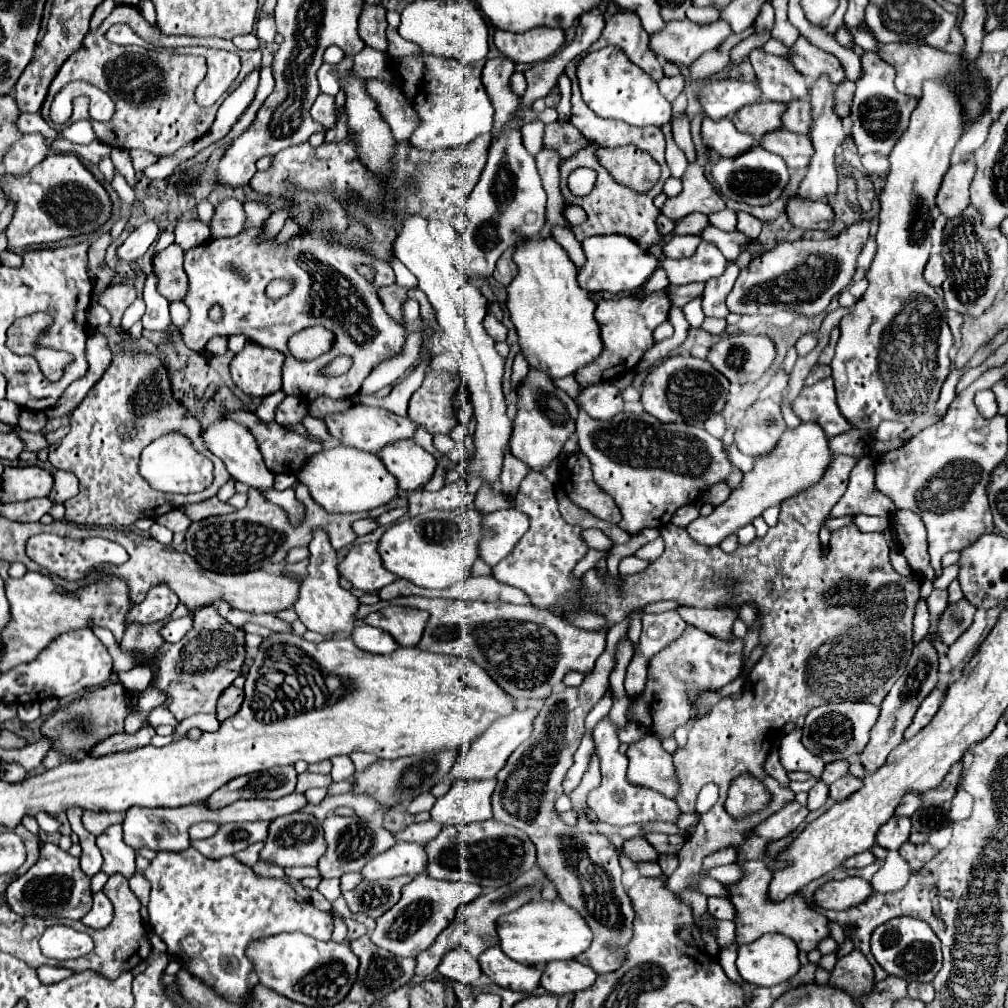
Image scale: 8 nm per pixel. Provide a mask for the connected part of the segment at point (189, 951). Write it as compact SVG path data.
M186 848L182 852L158 852L148 870L144 870L144 876L152 884L148 904L150 926L166 942L168 954L178 956L196 978L216 988L224 998L232 1002L244 1002L248 992L258 984L258 976L244 954L246 946L252 940L280 932L302 932L314 936L316 940L332 938L334 920L330 914L314 908L286 882L254 874L250 866L244 866L234 856L210 860L202 858L202 854L198 854L194 848Z

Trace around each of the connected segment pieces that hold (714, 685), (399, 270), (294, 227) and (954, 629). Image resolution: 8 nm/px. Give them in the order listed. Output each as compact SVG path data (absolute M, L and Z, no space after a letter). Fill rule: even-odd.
M688 626L684 634L670 644L668 648L660 650L650 660L650 674L646 690L640 694L642 700L650 702L648 710L652 716L650 730L660 736L672 736L676 726L688 722L688 700L686 694L698 690L718 690L720 686L732 682L742 670L742 640L722 642L694 626Z
M396 256L392 257L391 266L394 268L394 272L396 272L396 282L398 282L400 286L416 286L416 284L418 284L416 278L406 270L406 266L404 266Z
M288 218L285 222L284 227L278 234L278 242L285 242L291 236L300 232L300 226L297 222L293 221L292 219Z
M962 598L956 604L948 604L946 610L942 612L940 620L938 620L938 636L946 646L952 646L958 636L968 630L968 626L974 620L974 612L976 608L970 606L970 602L966 602L966 598Z

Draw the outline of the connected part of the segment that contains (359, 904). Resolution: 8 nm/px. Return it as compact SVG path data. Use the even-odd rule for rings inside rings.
M398 876L392 880L374 880L374 882L364 880L352 892L346 892L344 898L354 914L360 912L370 918L380 918L400 900L402 886L406 886L406 882L410 880L412 880L410 876Z

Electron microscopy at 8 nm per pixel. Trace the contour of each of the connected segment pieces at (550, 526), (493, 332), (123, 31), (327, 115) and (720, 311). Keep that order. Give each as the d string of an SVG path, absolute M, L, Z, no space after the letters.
M530 472L522 480L514 502L514 508L522 510L530 518L530 528L518 540L518 546L514 546L514 550L492 568L492 576L502 584L524 590L532 606L538 610L560 608L564 600L572 596L582 598L584 582L582 578L574 576L574 566L586 556L590 548L582 540L582 528L568 524L560 516L552 482L540 472Z
M487 313L482 324L486 330L486 334L490 335L496 342L506 340L506 328L504 328L504 324L496 320L496 316L492 313Z
M114 24L108 32L106 32L106 40L108 42L114 42L114 44L120 44L120 46L144 46L144 48L148 48L148 50L156 50L152 44L148 44L148 42L144 42L140 36L136 36L132 30L130 30L130 26L126 26L126 24Z
M320 94L316 98L310 114L316 122L322 122L326 128L332 128L334 126L334 98L326 96L326 94Z
M728 264L728 268L724 270L722 276L710 278L710 282L706 282L704 296L702 296L702 310L706 316L726 318L730 314L724 300L726 300L726 294L730 292L730 288L734 286L738 272L740 272L740 268L736 264Z

